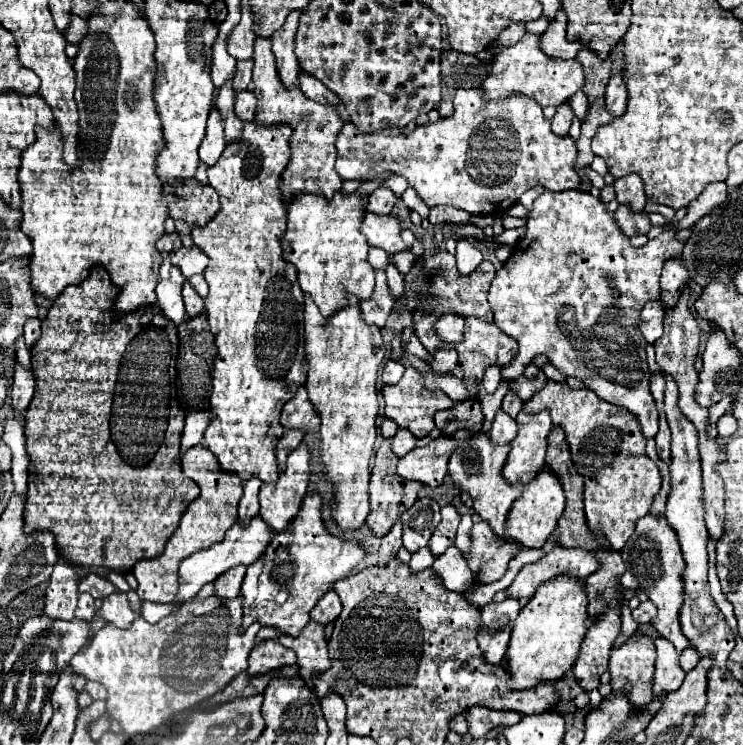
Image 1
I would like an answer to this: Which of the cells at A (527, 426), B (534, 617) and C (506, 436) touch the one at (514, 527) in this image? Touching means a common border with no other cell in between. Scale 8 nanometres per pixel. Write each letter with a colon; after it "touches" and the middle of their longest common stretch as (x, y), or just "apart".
A: touches (535, 476)
B: apart
C: apart

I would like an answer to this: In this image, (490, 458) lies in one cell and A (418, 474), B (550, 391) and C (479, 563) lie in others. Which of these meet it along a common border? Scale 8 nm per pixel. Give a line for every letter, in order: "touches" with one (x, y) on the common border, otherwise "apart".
A: touches (447, 464)
B: apart
C: touches (493, 533)

